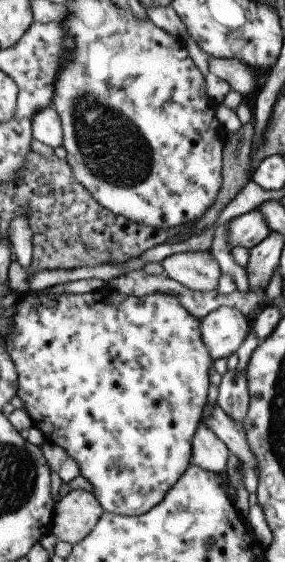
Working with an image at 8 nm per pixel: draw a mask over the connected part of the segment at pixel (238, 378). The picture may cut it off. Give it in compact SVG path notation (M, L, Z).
M227 371L218 387L218 405L236 423L244 422L250 407L250 388L248 387L246 372Z

